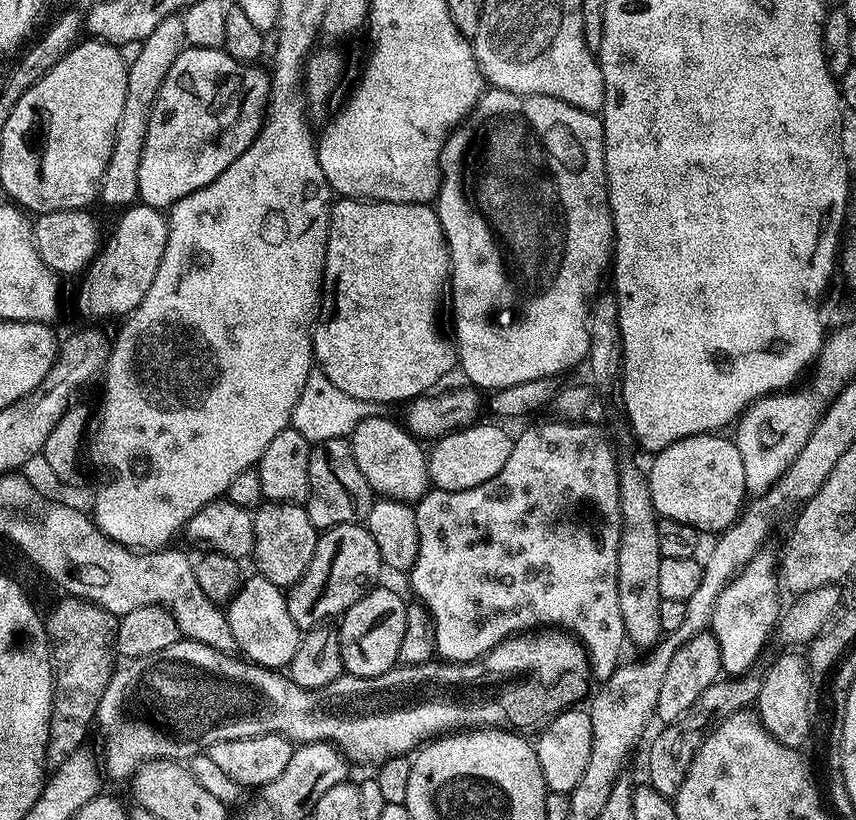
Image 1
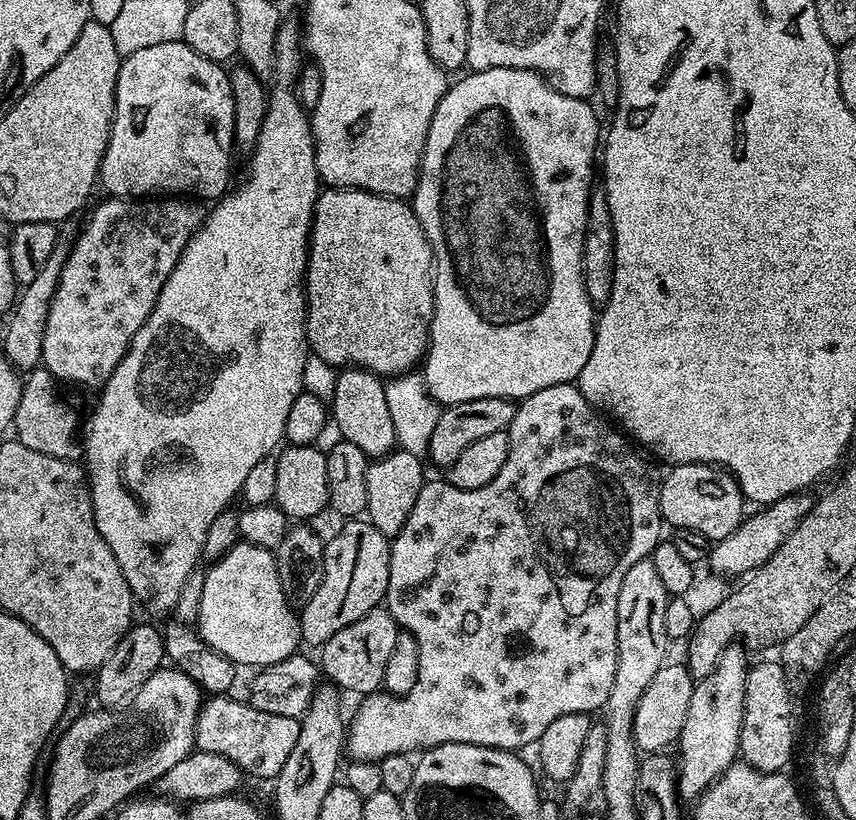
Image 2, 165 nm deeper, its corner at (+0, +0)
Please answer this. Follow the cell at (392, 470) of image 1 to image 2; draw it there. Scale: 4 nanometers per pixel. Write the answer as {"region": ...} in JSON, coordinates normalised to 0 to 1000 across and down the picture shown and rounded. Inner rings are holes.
{"region":[[[405,448],[394,457],[386,507],[401,535],[414,539],[432,559],[450,556],[464,545],[459,513],[451,495],[450,465],[426,449]]]}

